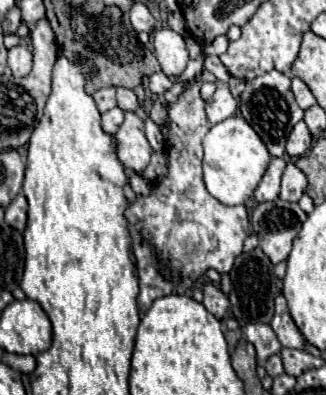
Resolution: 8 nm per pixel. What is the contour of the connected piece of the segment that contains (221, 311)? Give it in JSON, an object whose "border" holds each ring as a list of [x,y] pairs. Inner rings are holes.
{"border":[[[206,284],[204,286],[204,300],[202,300],[204,308],[214,314],[218,320],[224,320],[226,318],[226,312],[228,312],[228,298],[222,294],[222,290],[214,284]]]}

